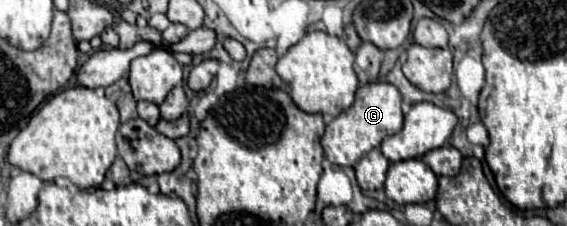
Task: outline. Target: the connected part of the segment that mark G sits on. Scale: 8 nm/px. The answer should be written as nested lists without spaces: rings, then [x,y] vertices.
[[[370,83],[356,91],[356,101],[350,109],[342,111],[332,123],[326,125],[326,133],[322,137],[322,149],[328,157],[328,161],[336,165],[356,165],[358,159],[362,159],[366,153],[370,153],[374,147],[380,147],[382,139],[396,135],[402,131],[404,113],[402,113],[402,95],[400,91],[390,83]]]

